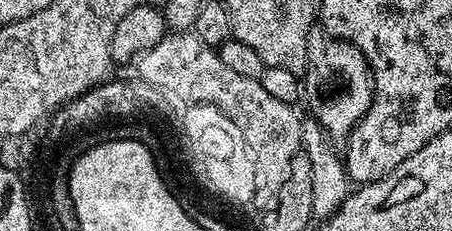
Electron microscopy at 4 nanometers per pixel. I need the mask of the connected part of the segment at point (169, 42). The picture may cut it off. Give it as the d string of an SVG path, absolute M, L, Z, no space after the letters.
M190 30L164 35L153 49L137 60L140 80L159 83L167 91L175 91L179 99L215 99L243 131L247 131L247 143L255 147L255 159L259 159L259 213L263 203L275 199L291 168L293 157L300 154L303 145L303 119L289 103L276 101L265 93L258 79L240 77L221 62L218 50L201 41Z

